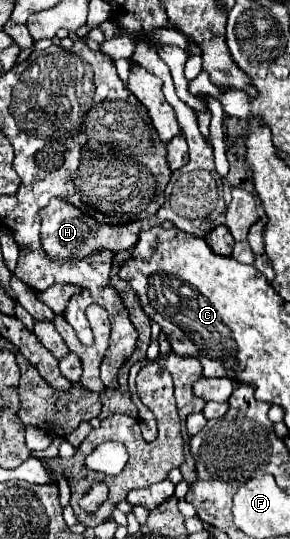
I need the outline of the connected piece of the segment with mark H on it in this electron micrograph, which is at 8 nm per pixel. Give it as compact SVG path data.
M52 199L46 209L42 209L42 243L46 253L52 259L66 261L68 257L82 259L94 251L100 249L110 249L110 251L122 251L122 249L132 249L138 243L138 235L142 231L142 223L134 221L128 225L98 225L94 219L88 215L82 215L76 207L70 207L68 203L60 199Z

